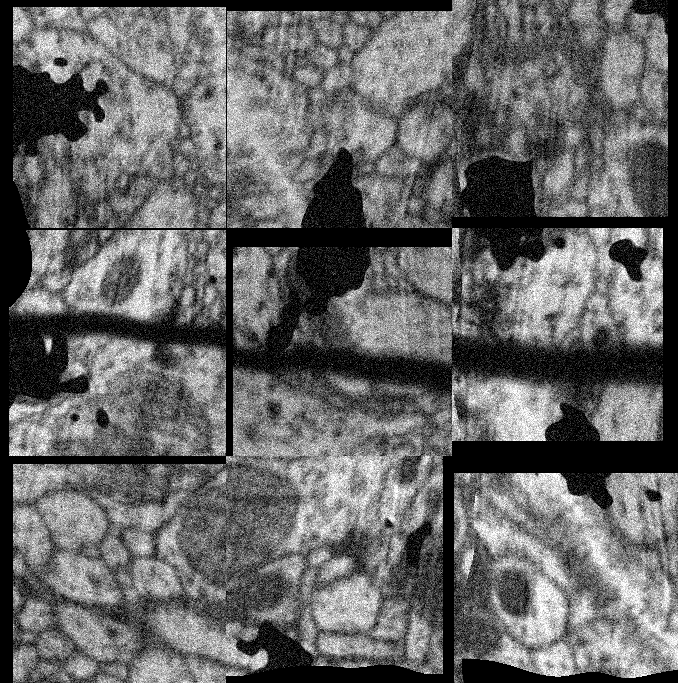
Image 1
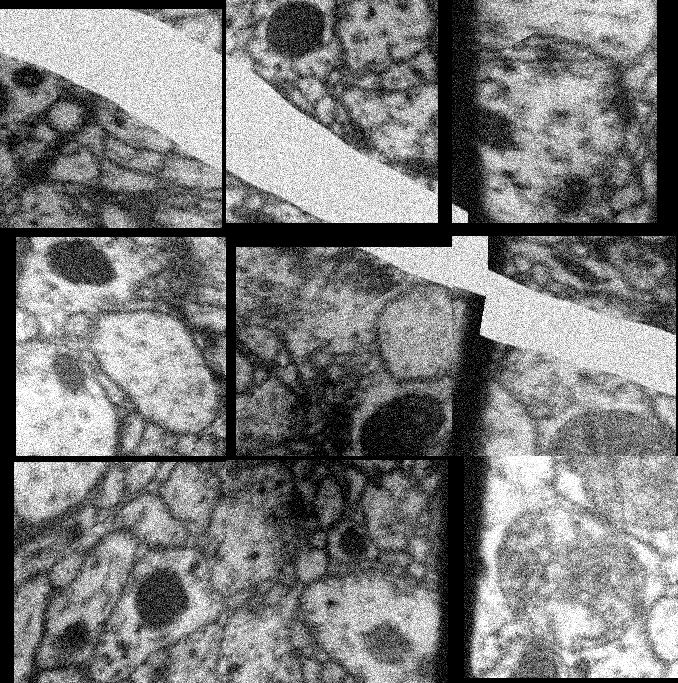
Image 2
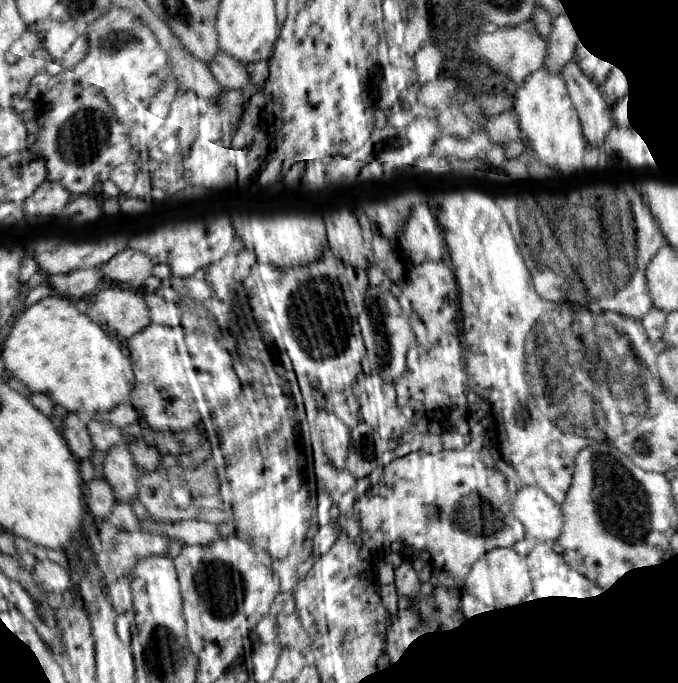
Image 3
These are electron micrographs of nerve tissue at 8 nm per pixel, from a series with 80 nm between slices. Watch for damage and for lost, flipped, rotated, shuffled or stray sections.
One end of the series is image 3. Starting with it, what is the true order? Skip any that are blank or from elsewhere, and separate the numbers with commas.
3, 2, 1

